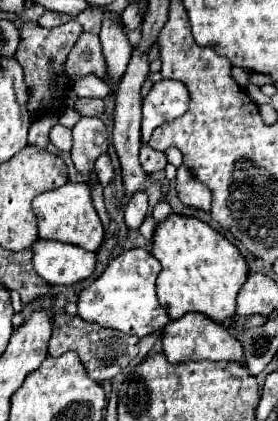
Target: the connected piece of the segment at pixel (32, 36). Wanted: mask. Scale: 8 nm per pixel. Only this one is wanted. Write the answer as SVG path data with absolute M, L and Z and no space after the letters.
M67 21L65 25L59 25L55 29L43 29L37 23L21 25L21 45L17 49L17 61L25 71L25 83L29 91L27 109L31 115L63 111L61 107L69 91L69 79L65 75L65 61L81 33L83 33L83 27L77 21Z

